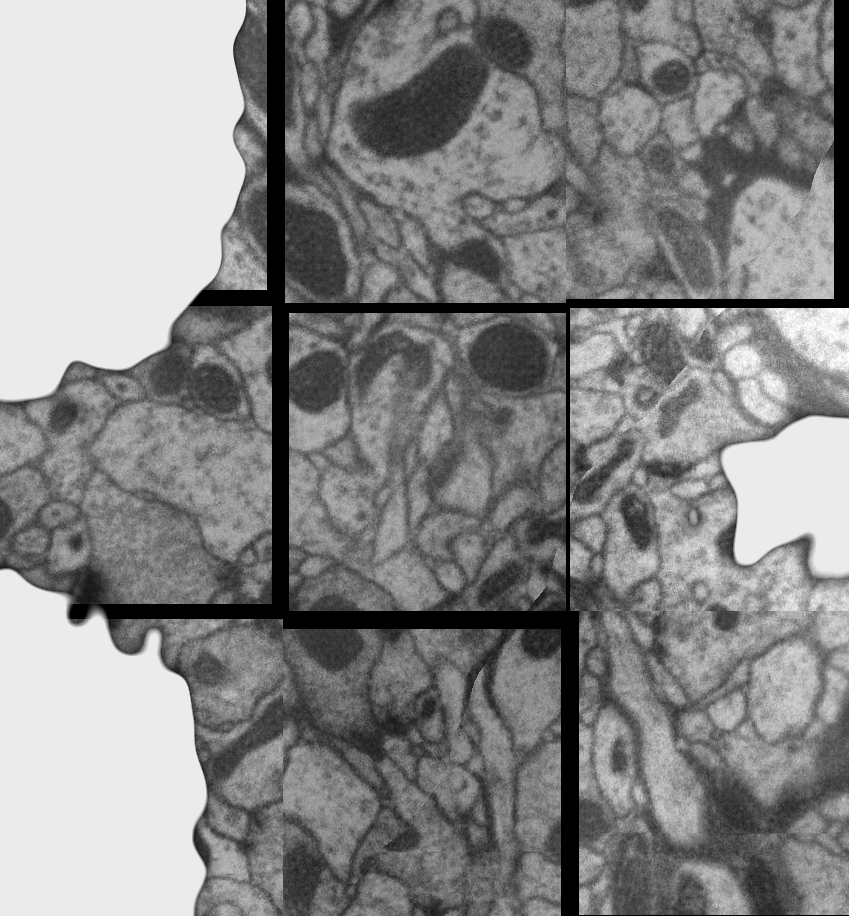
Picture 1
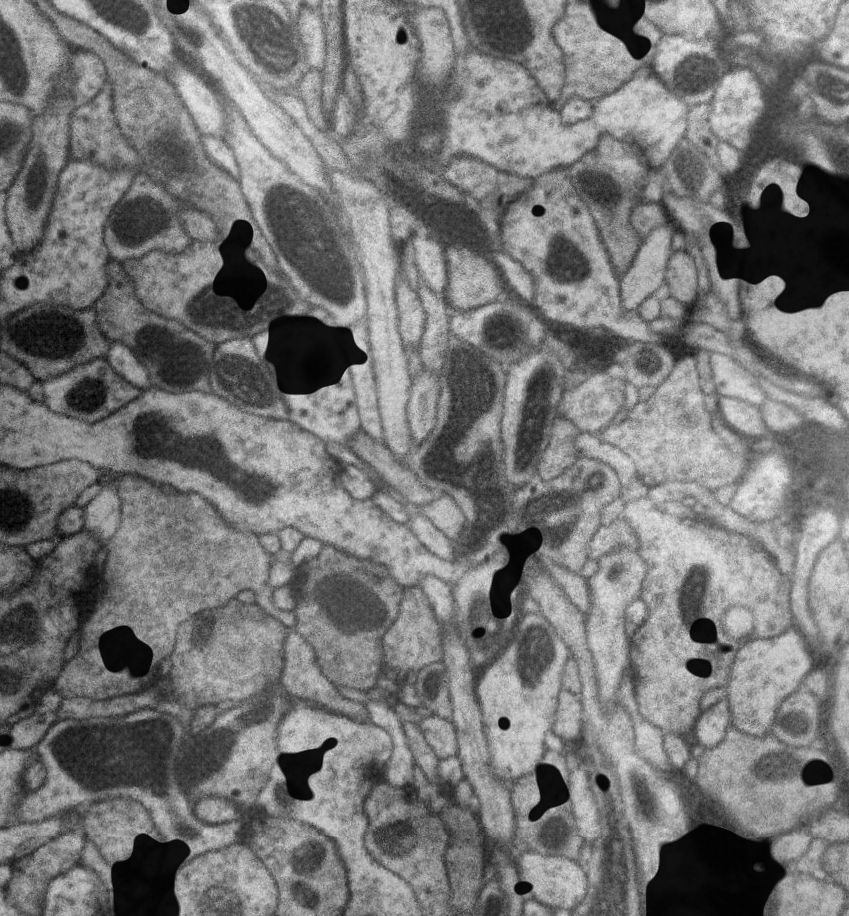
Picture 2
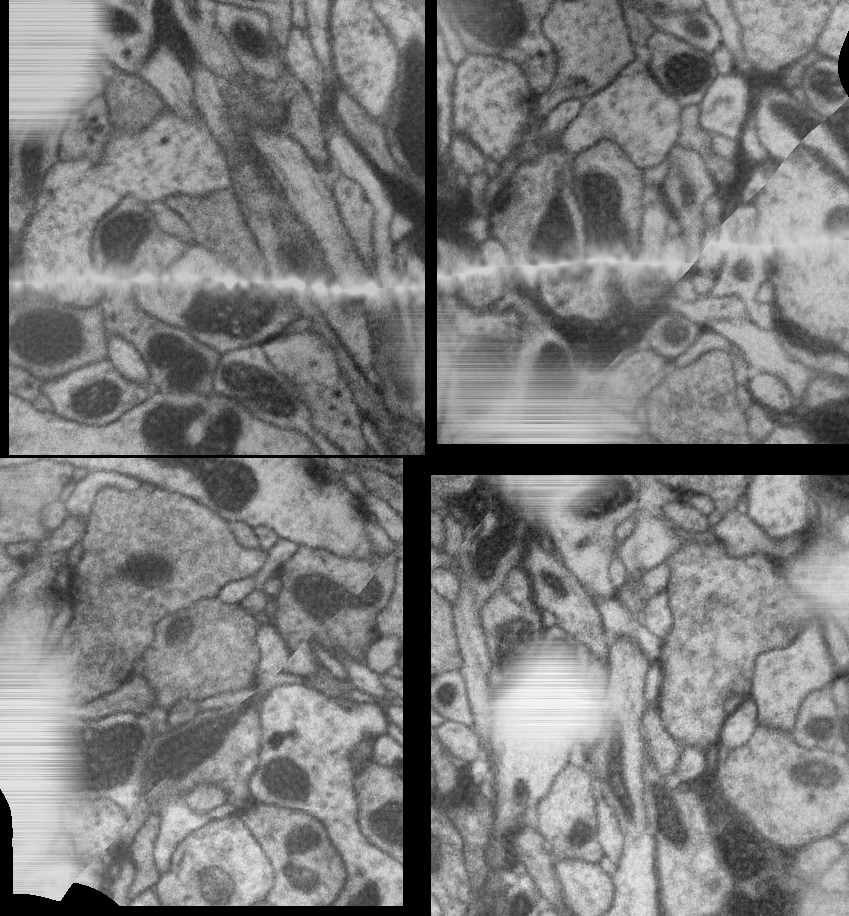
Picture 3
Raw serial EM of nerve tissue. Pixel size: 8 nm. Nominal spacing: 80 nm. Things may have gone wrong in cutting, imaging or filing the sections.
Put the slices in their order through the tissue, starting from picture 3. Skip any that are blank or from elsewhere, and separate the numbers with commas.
3, 2, 1

